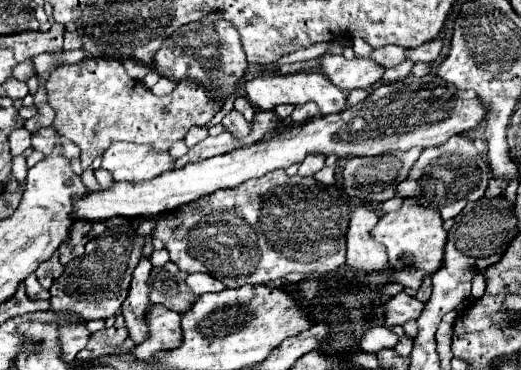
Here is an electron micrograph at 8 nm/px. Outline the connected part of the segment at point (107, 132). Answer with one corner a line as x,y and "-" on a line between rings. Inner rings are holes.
88,58
78,64
60,66
50,74
46,92
48,104
56,112
52,126
82,150
82,168
88,168
96,156
102,156
118,140
168,150
192,126
206,126
224,106
224,100
214,100
204,84
194,80
180,82
168,96
156,96
140,80
130,78
122,64
112,58

